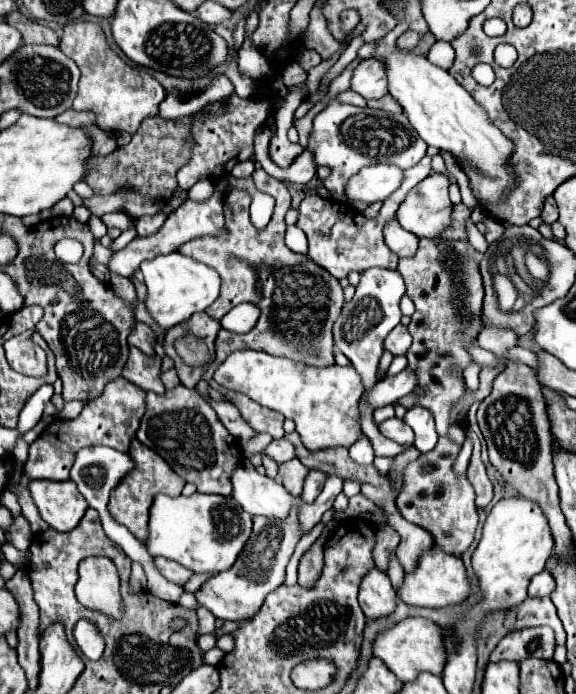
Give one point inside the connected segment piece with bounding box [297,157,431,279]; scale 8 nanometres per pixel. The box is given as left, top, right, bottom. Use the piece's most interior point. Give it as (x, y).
(340, 240)

